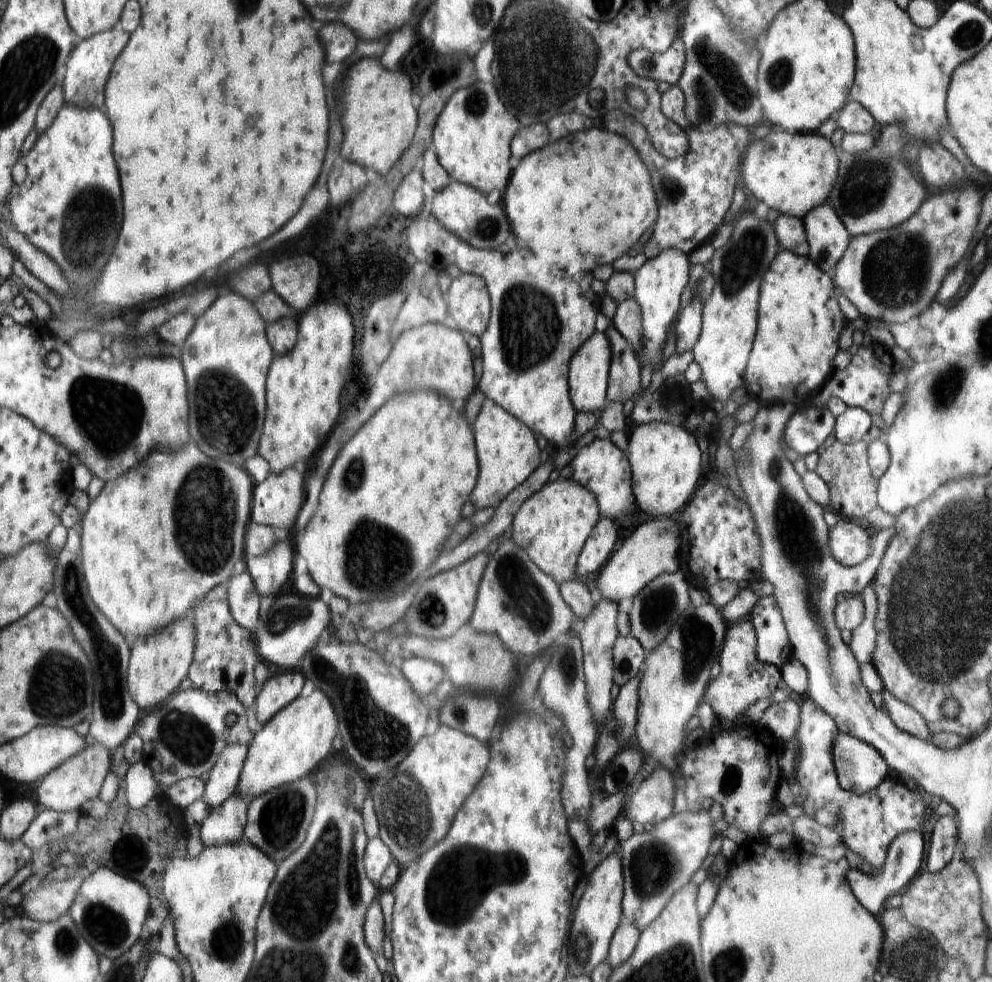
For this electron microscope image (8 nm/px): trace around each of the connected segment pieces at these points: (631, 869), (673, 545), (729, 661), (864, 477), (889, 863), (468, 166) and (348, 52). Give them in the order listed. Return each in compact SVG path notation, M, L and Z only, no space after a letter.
M702 805L691 806L620 842L617 852L623 872L621 905L628 923L634 924L639 931L650 926L666 908L673 894L690 883L691 877L708 856L716 834L714 822Z
M672 516L655 518L639 526L600 570L597 587L602 598L619 603L624 598L636 596L647 582L659 574L678 571L678 550L681 545L681 532Z
M738 622L727 627L725 641L721 650L719 664L721 672L710 680L705 692L704 702L714 710L717 722L724 728L741 728L746 725L743 721L744 710L761 698L770 698L782 678L781 670L774 665L763 663L756 656L757 638L753 624Z
M836 440L819 456L816 473L828 485L831 492L831 510L834 514L847 520L863 522L865 516L877 506L878 481L872 473L868 462L868 440L844 444Z
M909 832L898 835L891 843L885 858L884 866L875 875L869 875L861 870L849 869L846 875L848 884L858 901L874 916L883 914L888 899L905 889L918 875L924 860L924 839L920 832Z
M476 82L458 90L440 114L433 130L433 144L438 162L452 181L458 181L484 194L502 194L513 178L514 156L510 141L518 132L518 120L508 114L492 84Z
M324 24L318 34L322 34L322 44L326 46L328 62L346 62L356 50L356 36L342 24Z

